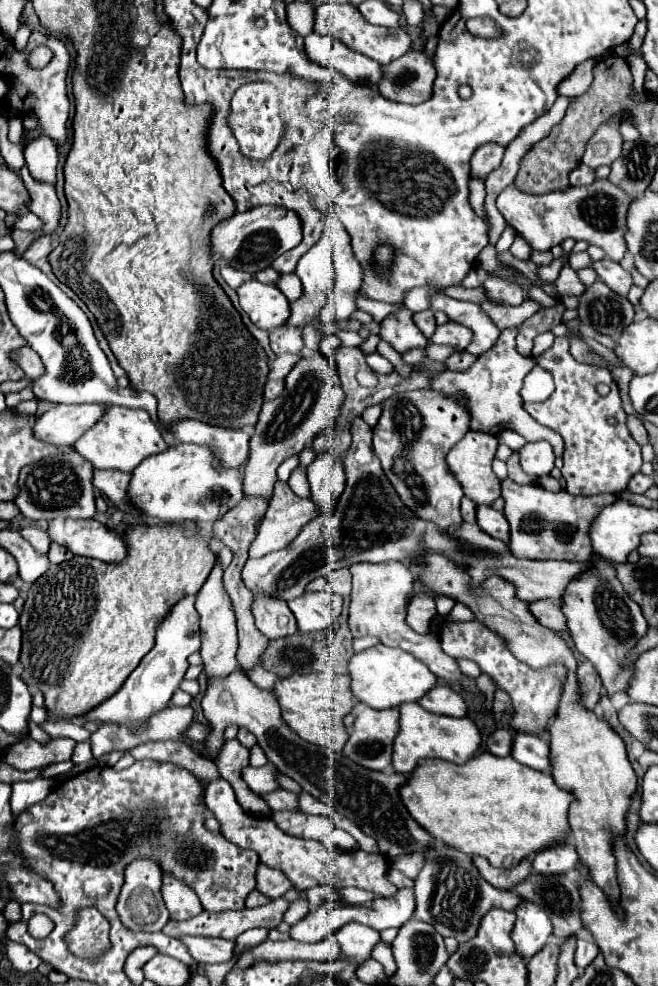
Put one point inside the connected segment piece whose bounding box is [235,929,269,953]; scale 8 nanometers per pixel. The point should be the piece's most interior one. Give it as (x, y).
(253, 936)

